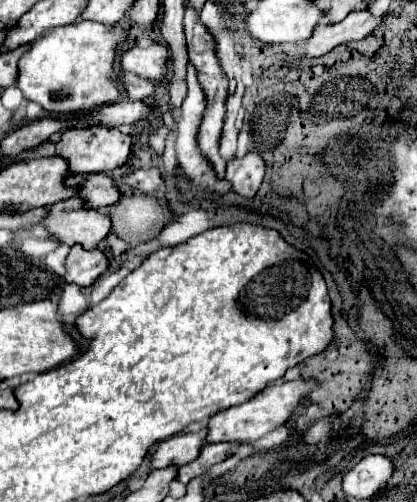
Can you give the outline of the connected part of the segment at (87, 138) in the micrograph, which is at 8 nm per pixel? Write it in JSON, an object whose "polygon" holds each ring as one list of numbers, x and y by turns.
{"polygon":[[105,125,69,129,55,143,57,155,61,155,69,161,71,173,99,173,99,171,111,173,113,169,121,167,127,161,127,157,131,153,131,145,133,145,131,135,123,135,117,127,105,127]]}

